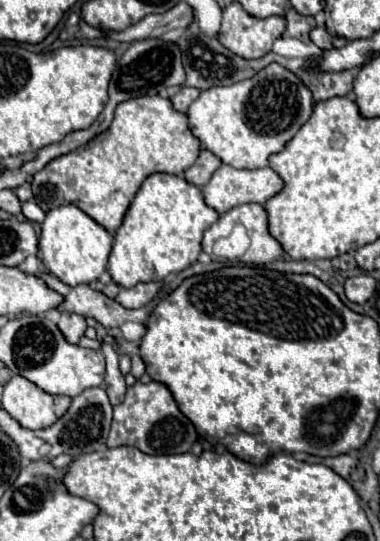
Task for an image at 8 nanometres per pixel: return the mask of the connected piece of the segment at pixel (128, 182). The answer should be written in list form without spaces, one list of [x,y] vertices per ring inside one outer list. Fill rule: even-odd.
[[[141,96],[125,100],[117,106],[109,130],[97,134],[85,146],[55,158],[33,176],[33,196],[45,212],[63,204],[75,204],[115,234],[141,182],[153,172],[183,176],[197,160],[199,150],[201,142],[193,136],[187,114],[177,112],[169,98]]]

